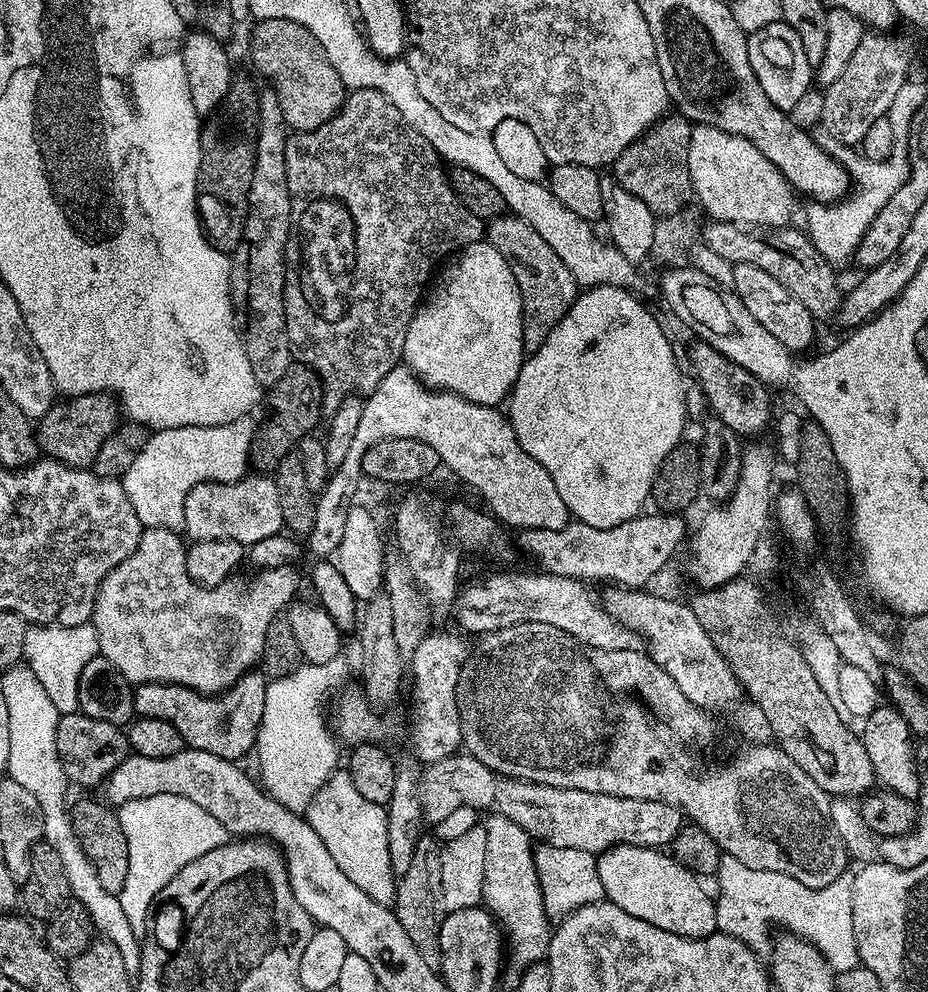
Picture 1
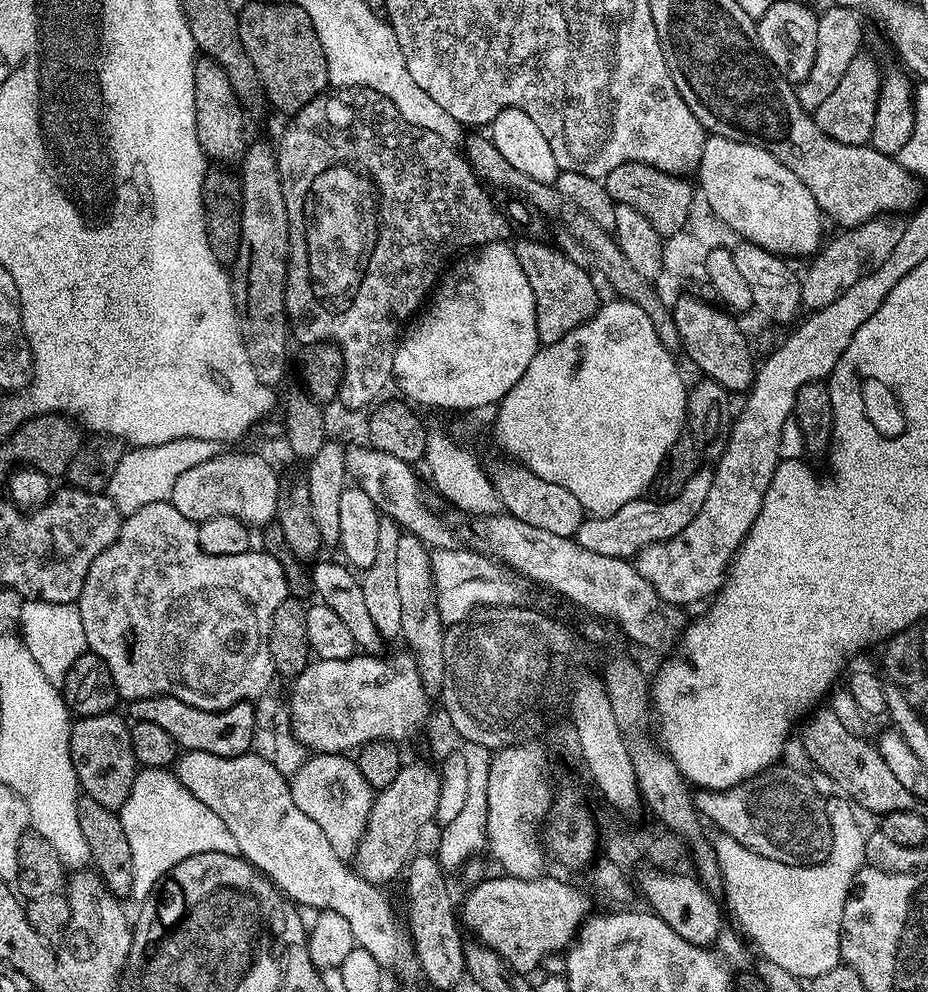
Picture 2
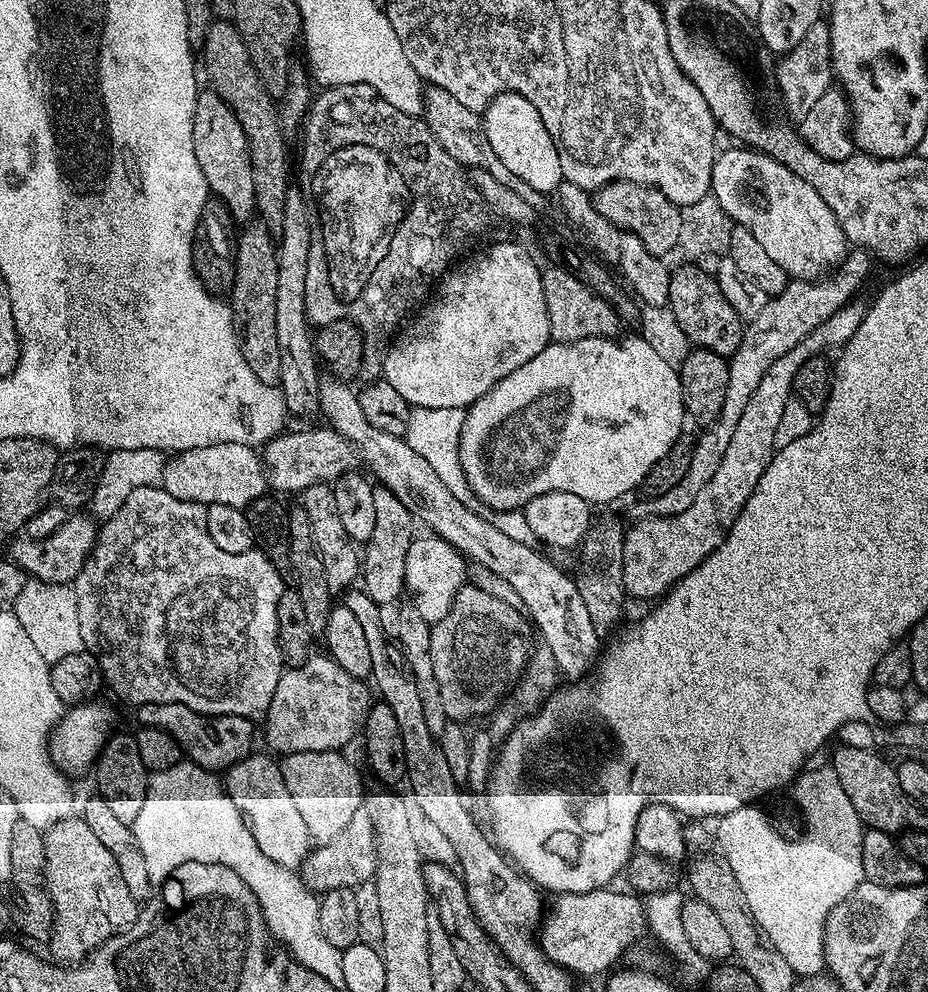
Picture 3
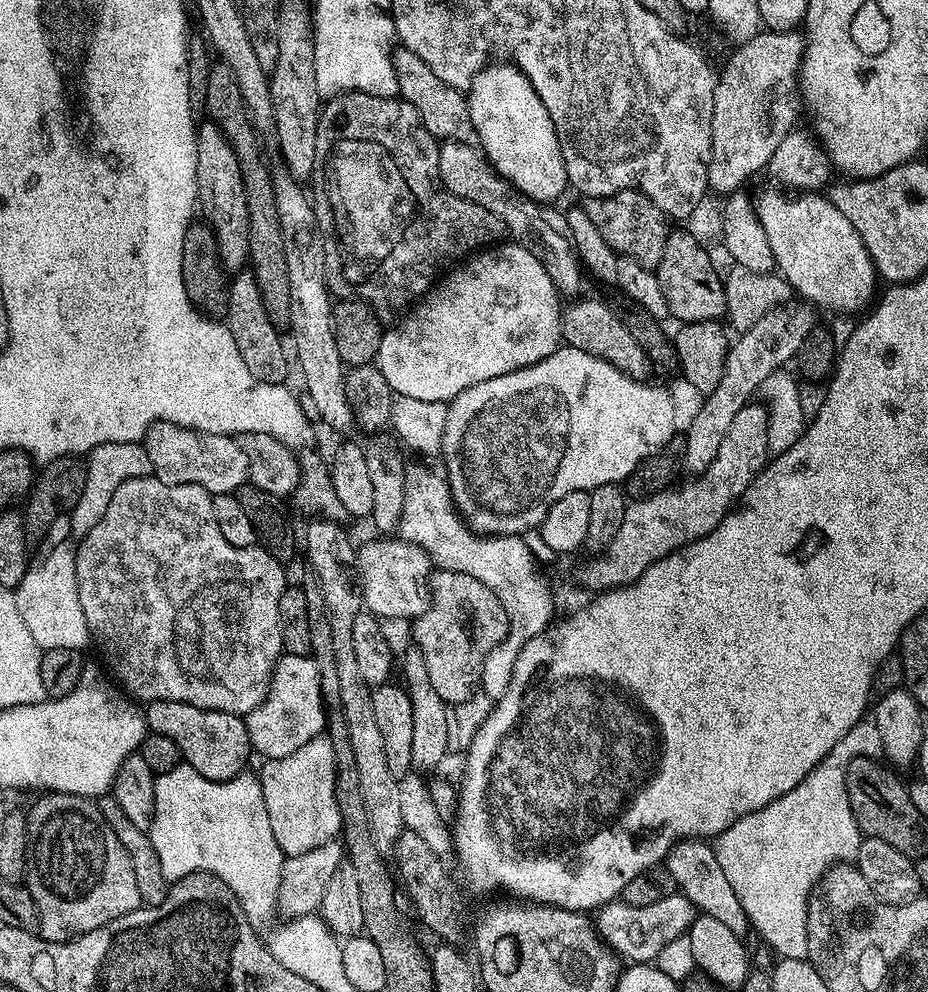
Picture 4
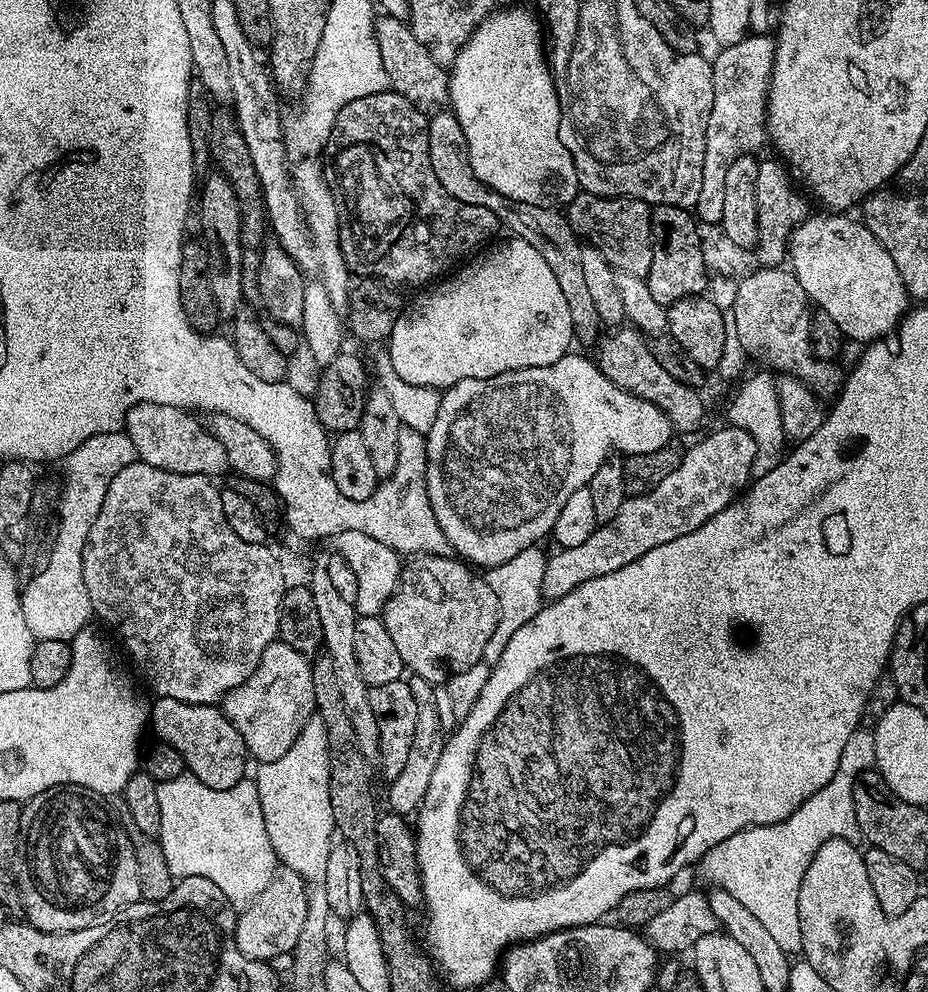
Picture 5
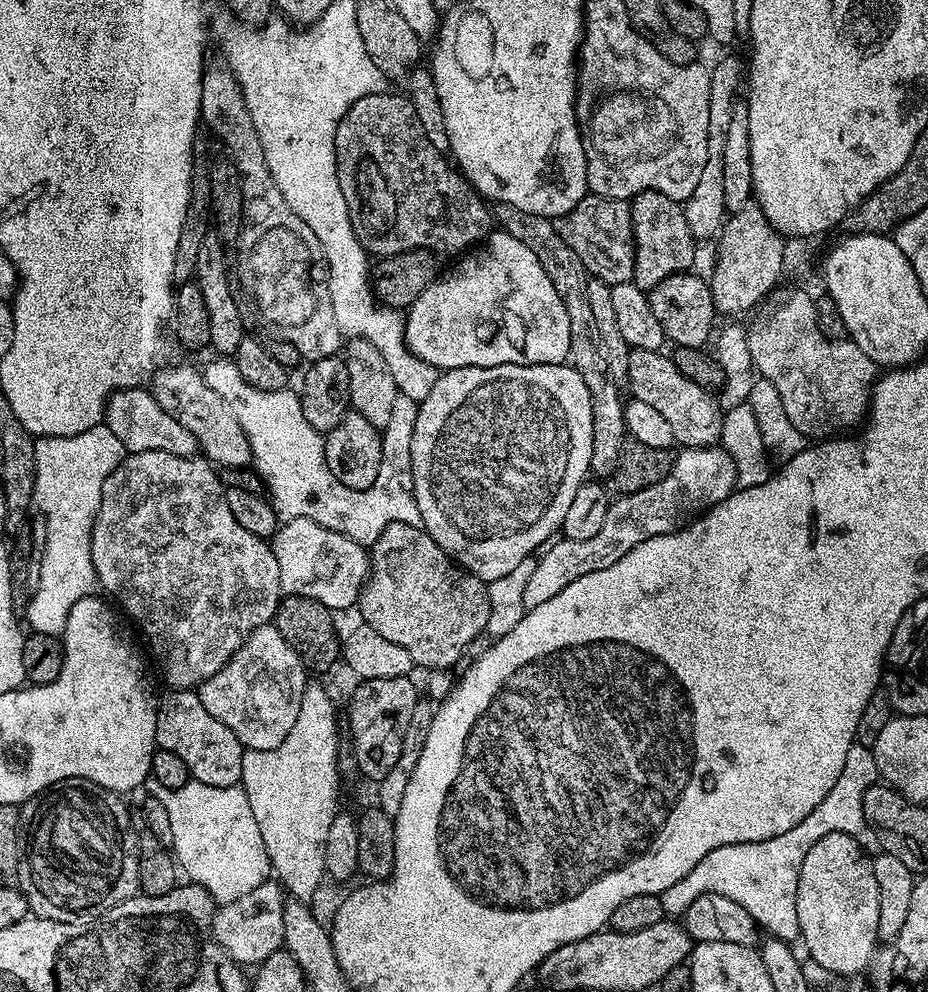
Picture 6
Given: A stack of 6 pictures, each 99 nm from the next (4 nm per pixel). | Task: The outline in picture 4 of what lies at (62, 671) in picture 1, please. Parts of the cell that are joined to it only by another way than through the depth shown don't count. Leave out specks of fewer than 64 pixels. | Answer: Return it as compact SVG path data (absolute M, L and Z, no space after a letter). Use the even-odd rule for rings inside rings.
M71 547L56 548L41 564L33 563L14 591L18 614L22 614L22 622L26 622L34 642L44 652L89 647L86 614L82 614L82 601L78 598L76 557Z

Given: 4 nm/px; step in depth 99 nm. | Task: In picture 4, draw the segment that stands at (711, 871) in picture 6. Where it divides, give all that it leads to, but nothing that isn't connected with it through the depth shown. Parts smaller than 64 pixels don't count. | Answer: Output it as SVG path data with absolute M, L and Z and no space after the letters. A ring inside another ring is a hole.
M871 719L859 720L830 750L830 754L806 776L794 790L782 794L774 802L762 806L762 810L754 810L715 837L714 849L718 864L730 882L731 889L738 896L743 910L748 916L748 923L753 929L760 931L763 942L777 957L786 959L808 958L808 900L812 890L823 880L830 868L837 864L851 861L860 849L862 833L852 813L850 798L846 794L846 766L854 762L854 758L870 758L875 760L884 756L881 735L878 726Z

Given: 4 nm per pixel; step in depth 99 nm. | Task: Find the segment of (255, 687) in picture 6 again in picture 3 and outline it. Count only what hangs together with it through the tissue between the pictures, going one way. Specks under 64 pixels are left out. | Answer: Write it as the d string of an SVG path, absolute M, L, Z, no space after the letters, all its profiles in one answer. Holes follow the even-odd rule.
M314 654L302 666L288 668L281 672L278 690L274 690L274 698L270 702L264 724L264 736L273 748L273 753L287 754L289 752L335 752L344 750L352 740L352 735L357 735L358 725L362 718L367 717L370 709L368 702L369 685L357 681L342 666L338 666L327 654Z

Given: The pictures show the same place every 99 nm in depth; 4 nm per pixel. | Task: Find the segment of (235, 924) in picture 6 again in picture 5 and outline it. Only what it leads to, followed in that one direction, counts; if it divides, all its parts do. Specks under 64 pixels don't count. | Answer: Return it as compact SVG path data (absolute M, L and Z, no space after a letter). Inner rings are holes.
M277 865L266 889L237 915L235 940L238 942L238 948L247 957L265 962L289 955L297 946L307 909L307 884L294 870Z

